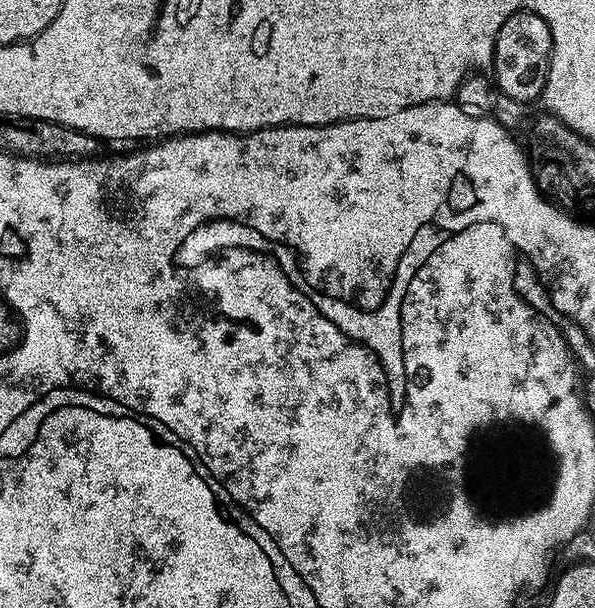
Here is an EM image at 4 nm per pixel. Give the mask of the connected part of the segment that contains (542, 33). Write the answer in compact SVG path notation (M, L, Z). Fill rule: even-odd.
M537 18L506 20L497 32L491 64L492 73L494 72L495 76L493 79L499 93L521 104L528 104L532 100L537 101L546 86L553 52L552 32L546 22Z

